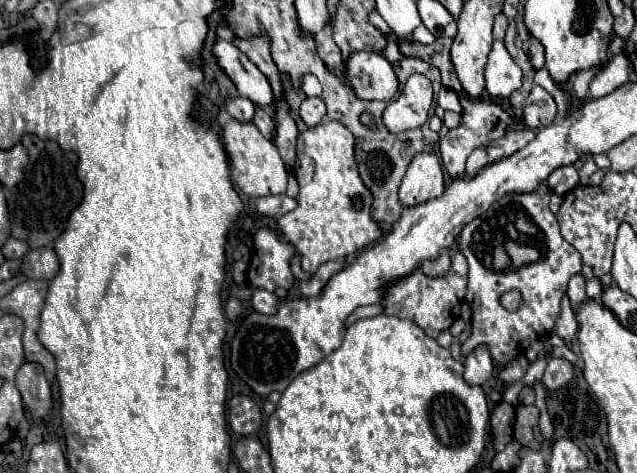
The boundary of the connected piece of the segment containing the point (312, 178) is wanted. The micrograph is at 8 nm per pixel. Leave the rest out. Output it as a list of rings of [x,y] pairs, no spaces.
[[[325,120],[307,128],[297,138],[297,160],[293,168],[299,184],[297,208],[275,222],[277,234],[295,246],[291,272],[297,280],[309,280],[309,276],[329,260],[355,256],[383,234],[379,224],[371,218],[373,196],[369,196],[369,190],[361,184],[353,144],[353,134],[337,120]]]

